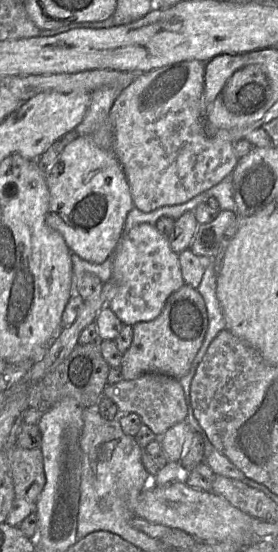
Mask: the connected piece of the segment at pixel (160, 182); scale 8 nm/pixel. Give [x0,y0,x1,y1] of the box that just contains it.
[108,60,239,212]

